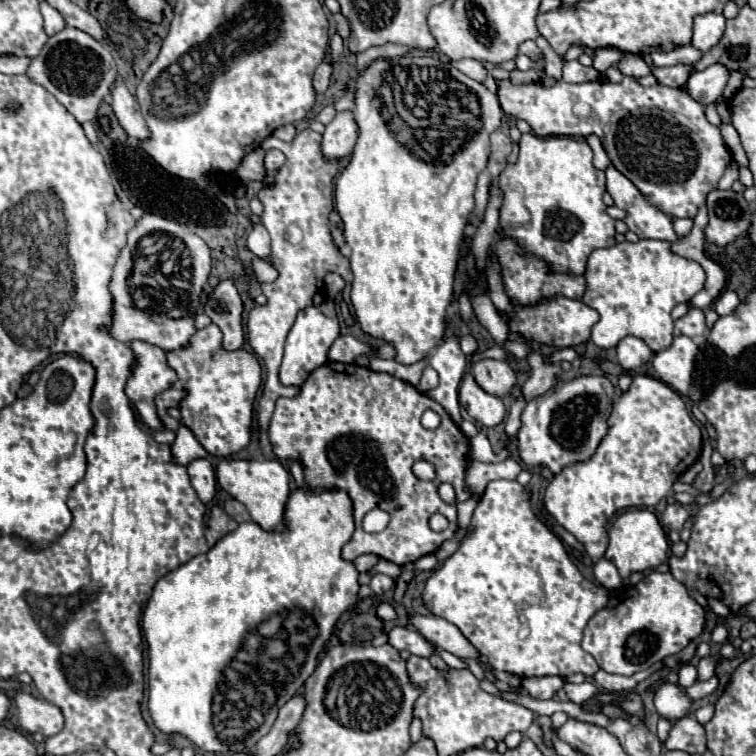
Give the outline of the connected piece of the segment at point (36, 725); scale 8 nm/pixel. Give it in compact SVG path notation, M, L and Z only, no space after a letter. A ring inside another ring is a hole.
M17 693L13 705L17 709L19 725L27 733L39 731L45 737L51 737L63 729L63 723L59 721L59 707L47 703L41 697L33 697L29 693Z

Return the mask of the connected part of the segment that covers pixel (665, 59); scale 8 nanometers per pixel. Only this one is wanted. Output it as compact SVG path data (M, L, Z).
M687 45L687 47L679 47L675 49L673 53L651 53L651 61L653 61L653 67L663 67L663 65L693 65L697 61L703 59L703 51L695 49L693 45Z

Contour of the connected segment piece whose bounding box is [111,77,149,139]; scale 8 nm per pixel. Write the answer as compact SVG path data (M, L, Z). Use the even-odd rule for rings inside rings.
M117 77L117 81L113 83L113 89L111 89L111 95L113 95L113 103L111 103L113 113L119 119L125 133L135 139L145 139L149 135L145 119L139 113L139 105L137 105L135 97L127 91L123 77Z

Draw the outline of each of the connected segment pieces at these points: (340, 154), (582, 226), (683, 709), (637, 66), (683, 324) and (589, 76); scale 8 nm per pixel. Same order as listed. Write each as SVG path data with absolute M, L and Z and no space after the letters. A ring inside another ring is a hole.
M351 111L337 113L335 119L327 125L321 141L321 151L327 161L345 161L353 153L357 141L357 125Z
M525 133L519 141L519 157L515 163L507 165L499 175L499 185L503 189L501 205L501 229L505 235L515 237L525 249L549 263L553 271L561 273L585 273L587 259L593 249L611 247L615 243L615 219L607 215L607 207L601 201L605 193L605 171L593 165L593 151L585 139L575 137L539 137L535 133Z
M663 683L655 693L655 707L661 717L679 719L689 711L691 699L687 697L687 693L679 685Z
M623 53L621 59L617 61L617 67L629 77L643 77L651 73L649 65L639 55L633 55L633 53Z
M689 307L689 313L675 321L675 335L687 335L687 337L699 337L705 335L705 313L703 309Z
M577 61L563 63L563 81L565 83L583 83L583 81L597 81L599 73L595 67L583 67Z

